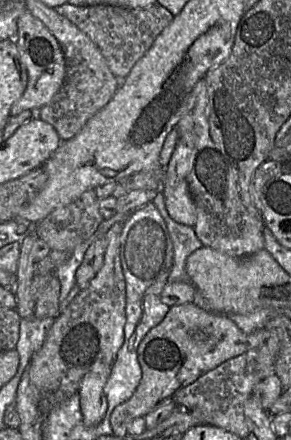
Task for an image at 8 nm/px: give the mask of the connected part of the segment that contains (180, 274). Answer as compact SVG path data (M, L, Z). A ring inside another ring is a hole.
M159 191L152 203L162 216L173 245L173 263L168 282L190 282L186 261L194 251L204 247L194 228L174 221L165 206L164 195Z

